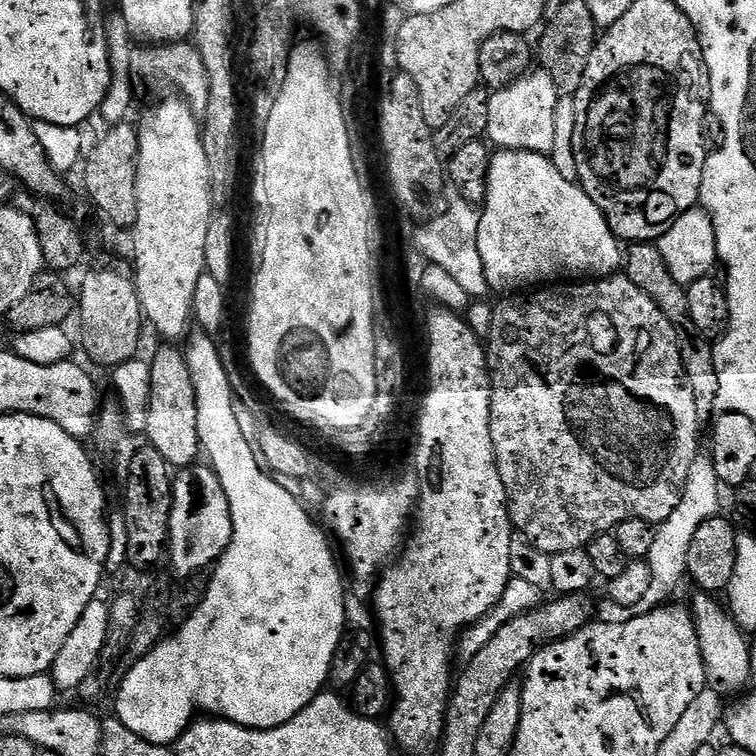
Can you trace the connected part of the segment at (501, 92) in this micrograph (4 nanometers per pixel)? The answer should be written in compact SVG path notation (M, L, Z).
M529 70L510 86L493 91L488 97L490 122L487 139L497 149L510 152L551 153L554 146L554 110L558 93L554 78L543 70Z

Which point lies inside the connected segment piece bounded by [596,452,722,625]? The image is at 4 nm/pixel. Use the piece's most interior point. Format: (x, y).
(668, 563)

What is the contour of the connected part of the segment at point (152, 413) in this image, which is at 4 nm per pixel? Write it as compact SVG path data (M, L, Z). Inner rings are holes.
M164 346L150 356L150 396L148 417L146 418L147 443L173 469L193 467L196 455L202 449L198 438L198 398L194 394L194 382L190 379L190 366L183 351L176 346ZM177 348L177 349L176 349Z

